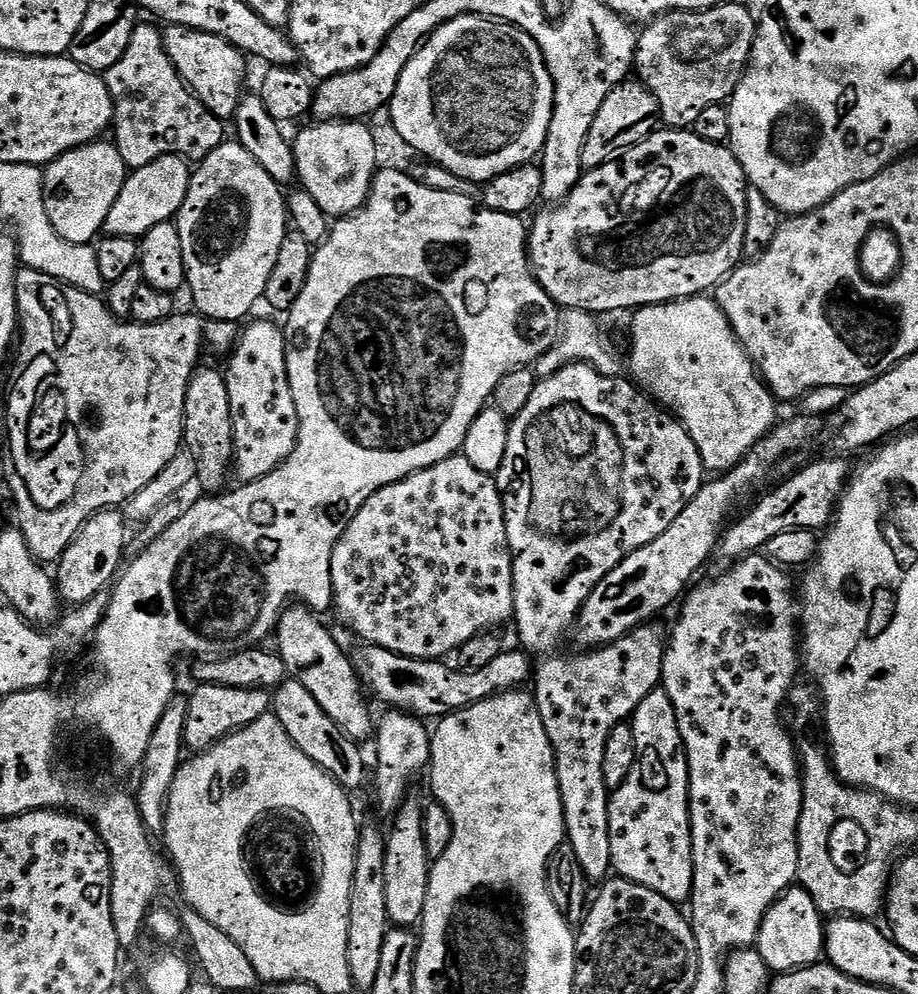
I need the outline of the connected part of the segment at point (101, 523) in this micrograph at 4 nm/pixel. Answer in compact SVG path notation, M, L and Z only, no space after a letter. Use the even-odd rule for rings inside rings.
M105 510L84 521L80 532L61 554L54 568L58 595L65 605L77 606L94 598L99 591L109 587L121 571L120 559L125 559L126 520L119 511Z

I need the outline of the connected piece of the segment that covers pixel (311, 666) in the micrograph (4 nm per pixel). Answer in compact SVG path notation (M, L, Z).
M296 602L285 608L280 620L276 623L274 633L275 651L282 658L287 675L293 680L302 682L310 694L314 694L322 710L334 718L334 722L351 740L364 742L374 732L374 716L368 709L369 697L352 663L351 655L340 649L332 632L323 624L321 617L305 604Z

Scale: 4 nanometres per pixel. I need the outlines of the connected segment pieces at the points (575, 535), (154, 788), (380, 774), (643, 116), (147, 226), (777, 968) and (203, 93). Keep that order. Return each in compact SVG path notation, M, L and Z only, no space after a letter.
M572 363L566 365L558 373L552 377L541 379L539 383L533 387L530 398L526 402L526 410L522 410L511 421L508 430L508 441L506 442L506 458L502 458L502 466L500 471L495 473L496 489L500 491L500 495L504 498L504 517L506 518L506 538L508 545L512 551L512 577L514 578L514 610L512 615L514 617L514 625L516 624L516 632L520 635L519 647L523 651L536 656L548 656L560 643L564 640L564 635L569 635L570 629L575 625L576 617L580 615L580 607L586 602L586 598L590 598L590 594L594 590L594 586L598 582L602 582L602 578L606 578L606 574L610 574L610 570L614 570L614 566L618 566L625 558L634 550L638 550L642 546L646 546L650 542L654 542L654 538L658 538L658 534L663 534L666 529L672 525L674 518L678 518L678 514L682 514L682 510L686 510L686 506L690 506L690 502L694 498L694 494L698 494L700 487L706 482L706 473L704 471L704 463L698 454L698 446L690 438L690 434L680 425L679 420L676 419L673 413L665 410L661 405L657 404L651 396L645 394L631 379L628 378L614 378L603 377L595 370L591 363Z
M180 694L173 696L170 706L166 706L162 718L158 718L158 726L154 726L154 734L150 734L150 746L146 746L144 761L138 766L140 785L137 786L136 792L134 791L134 799L142 822L148 827L149 833L156 838L163 837L170 786L176 777L177 769L181 766L182 757L185 755L183 752L186 752L184 731L187 717L187 699Z
M395 710L385 713L381 720L379 717L378 731L374 736L376 760L380 763L376 768L376 804L382 815L392 818L400 811L404 801L409 799L408 787L412 779L432 763L432 737L429 729L424 729L423 719Z
M639 82L620 84L608 95L606 102L602 102L602 110L598 110L594 126L590 126L586 146L582 146L582 166L585 170L602 166L607 160L621 155L625 150L652 135L660 123L660 107L654 94L650 94L645 84Z
M163 156L150 162L150 166L135 169L125 180L118 202L114 202L110 214L106 214L104 232L109 236L139 238L154 230L154 226L172 220L186 198L189 179L190 164L182 156Z
M803 890L783 892L766 910L756 935L755 950L776 974L808 968L825 955L826 920L814 898Z
M169 24L163 29L164 49L170 54L170 62L188 87L218 119L228 122L235 117L241 96L245 95L244 79L248 76L248 64L243 52L230 42L214 34L199 32L186 26Z

